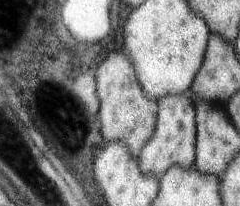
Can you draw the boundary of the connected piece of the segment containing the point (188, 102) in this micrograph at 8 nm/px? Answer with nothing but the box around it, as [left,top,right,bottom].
[138,94,197,179]

